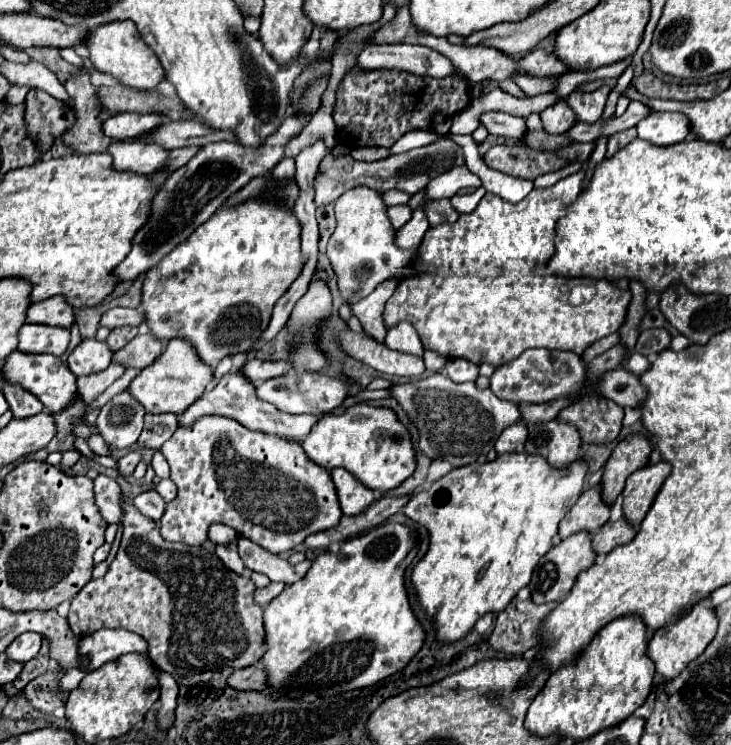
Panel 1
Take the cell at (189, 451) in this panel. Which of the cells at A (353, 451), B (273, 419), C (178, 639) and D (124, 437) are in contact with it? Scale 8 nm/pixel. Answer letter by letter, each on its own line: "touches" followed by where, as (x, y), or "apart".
A: touches (313, 460)
B: touches (243, 426)
C: touches (175, 541)
D: apart

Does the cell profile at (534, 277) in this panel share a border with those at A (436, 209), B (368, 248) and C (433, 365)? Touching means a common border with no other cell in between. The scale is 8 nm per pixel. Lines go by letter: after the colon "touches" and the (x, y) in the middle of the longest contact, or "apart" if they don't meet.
A: touches (446, 222)
B: touches (415, 267)
C: touches (436, 351)

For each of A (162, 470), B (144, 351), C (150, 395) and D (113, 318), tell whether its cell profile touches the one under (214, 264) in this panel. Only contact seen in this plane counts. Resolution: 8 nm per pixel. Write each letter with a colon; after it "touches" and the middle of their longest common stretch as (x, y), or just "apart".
A: apart
B: touches (154, 336)
C: touches (194, 347)
D: touches (145, 316)

